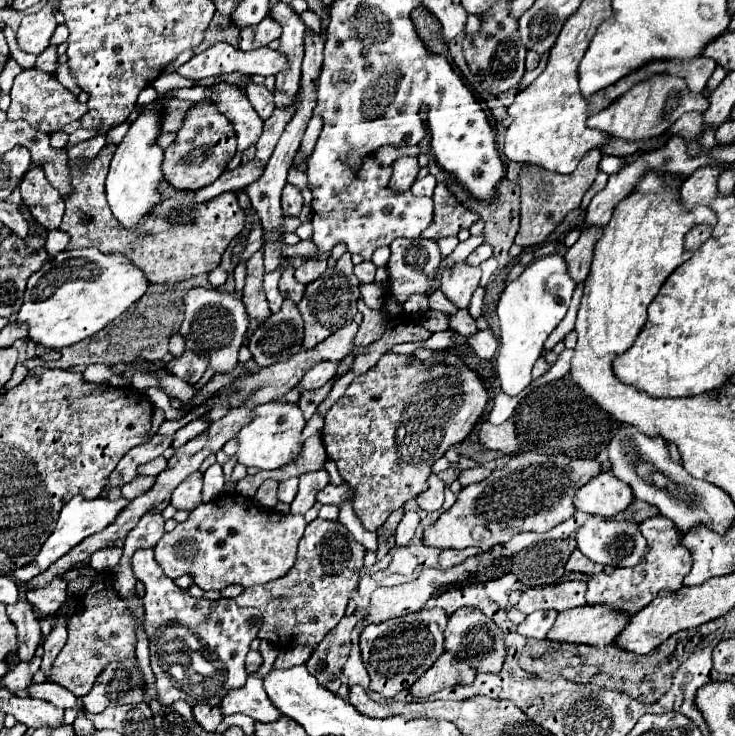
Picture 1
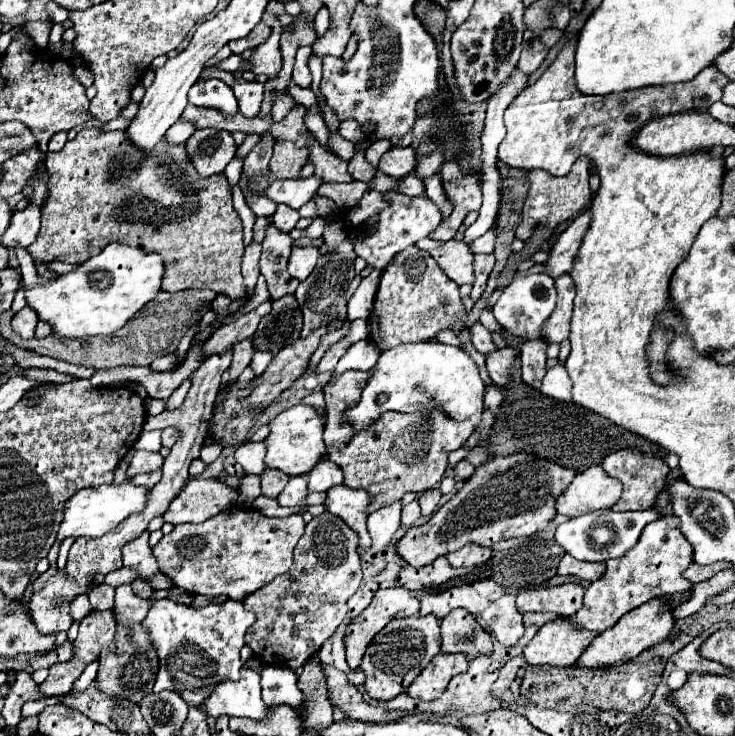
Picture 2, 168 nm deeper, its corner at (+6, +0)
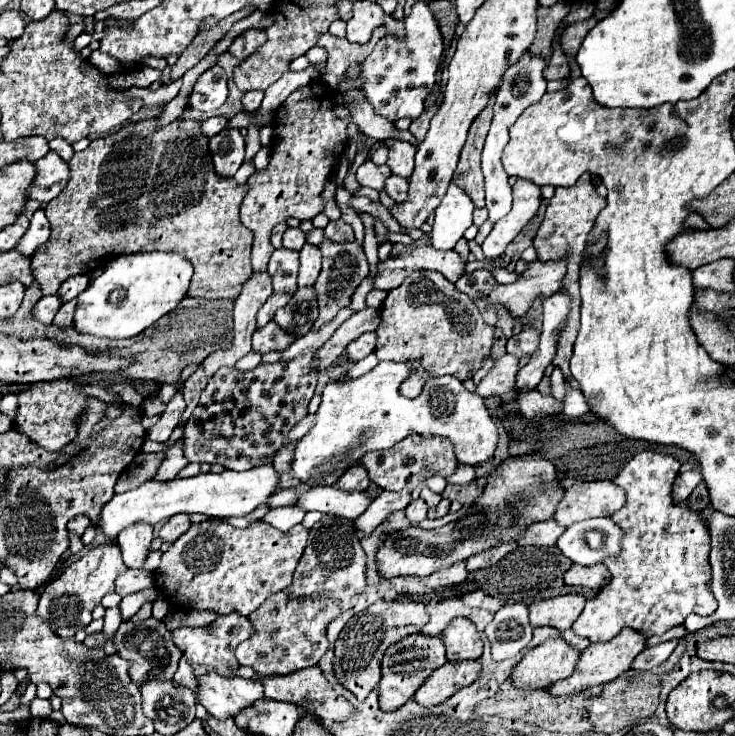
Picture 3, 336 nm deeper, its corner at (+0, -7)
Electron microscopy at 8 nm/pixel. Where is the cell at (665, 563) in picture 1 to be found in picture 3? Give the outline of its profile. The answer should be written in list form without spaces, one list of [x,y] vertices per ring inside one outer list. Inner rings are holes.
[[[655,451],[637,453],[613,479],[615,485],[623,487],[627,493],[627,503],[623,509],[615,511],[611,519],[625,531],[621,541],[621,555],[607,557],[603,563],[611,571],[611,581],[597,593],[597,597],[589,599],[579,619],[571,625],[571,631],[579,637],[589,639],[591,643],[605,643],[613,639],[623,627],[631,627],[643,631],[647,637],[663,635],[675,625],[681,625],[689,613],[711,615],[715,611],[715,599],[707,591],[705,583],[709,581],[709,537],[707,527],[699,519],[699,513],[687,509],[687,503],[673,505],[671,501],[671,485],[679,473],[679,461],[671,455],[661,455]]]

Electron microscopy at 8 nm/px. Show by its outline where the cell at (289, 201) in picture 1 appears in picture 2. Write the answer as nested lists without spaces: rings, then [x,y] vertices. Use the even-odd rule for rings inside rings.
[[[279,204],[279,208],[277,208],[277,212],[273,214],[271,222],[273,222],[275,228],[279,228],[281,232],[291,232],[291,230],[295,228],[295,224],[297,224],[299,218],[301,218],[301,216],[299,216],[297,210],[293,210],[293,208],[285,206],[285,204]]]

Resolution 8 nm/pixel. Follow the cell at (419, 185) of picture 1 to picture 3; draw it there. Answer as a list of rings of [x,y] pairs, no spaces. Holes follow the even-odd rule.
[[[391,175],[385,183],[385,191],[389,193],[389,197],[395,201],[395,203],[403,203],[409,199],[409,183],[407,179],[399,179],[395,175]]]

